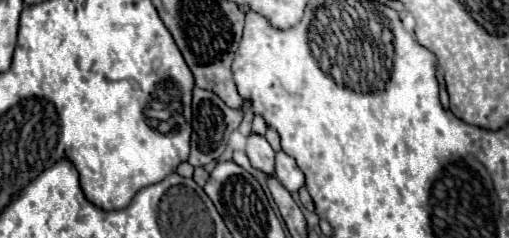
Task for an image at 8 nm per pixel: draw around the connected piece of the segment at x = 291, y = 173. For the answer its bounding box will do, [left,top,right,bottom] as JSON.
[274,151,304,193]

